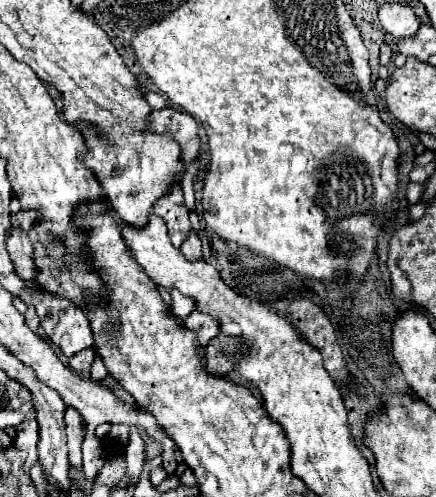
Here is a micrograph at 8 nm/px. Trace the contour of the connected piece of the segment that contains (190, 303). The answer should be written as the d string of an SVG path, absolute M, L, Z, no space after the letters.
M177 289L170 292L170 310L177 318L188 318L188 315L196 308L196 301L193 298L185 297Z

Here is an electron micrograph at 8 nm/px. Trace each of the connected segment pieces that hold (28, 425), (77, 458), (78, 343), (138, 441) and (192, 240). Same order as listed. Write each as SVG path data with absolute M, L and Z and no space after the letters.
M34 414L34 422L22 422L22 424L16 428L16 432L18 432L18 436L16 436L16 440L14 440L14 446L16 446L18 450L28 452L28 460L24 462L24 470L30 472L32 464L38 460L38 456L36 456L36 444L38 444L38 440L40 440L40 436L38 436L36 414Z
M66 408L66 432L68 432L70 464L76 470L80 470L82 468L82 442L84 442L86 430L84 430L84 418L74 408Z
M60 298L60 304L56 308L58 308L56 310L58 320L54 328L48 326L46 334L64 352L66 358L72 358L80 350L94 344L90 324L84 310L66 298Z
M131 426L129 431L129 443L125 447L126 464L128 464L128 478L136 480L142 472L142 464L144 464L145 444L136 426Z
M190 232L188 240L180 246L180 252L184 254L186 260L192 260L192 262L202 258L202 246L200 246L200 238L198 238L196 232Z

